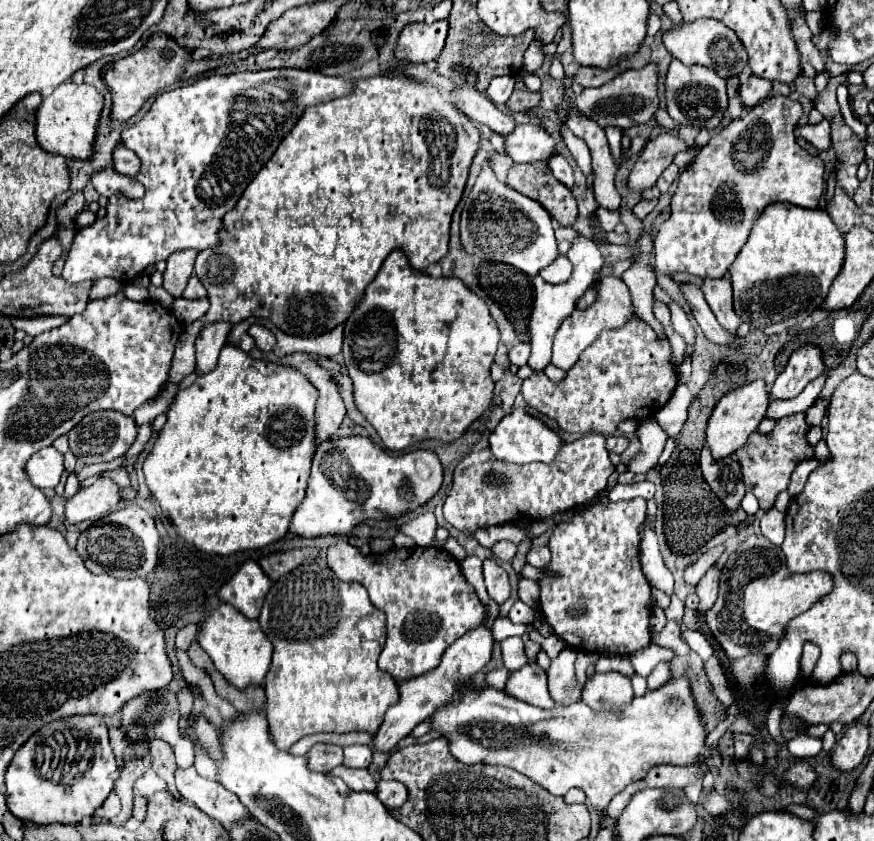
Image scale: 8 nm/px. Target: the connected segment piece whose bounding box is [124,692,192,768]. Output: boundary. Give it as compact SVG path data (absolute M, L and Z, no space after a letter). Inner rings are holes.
M170 692L170 704L164 700L158 700L156 694L144 694L144 696L128 702L128 706L124 708L124 722L128 724L128 738L132 742L162 738L162 740L172 744L174 754L176 754L176 766L178 768L190 768L192 766L192 742L188 738L180 736L178 720L180 720L180 714L178 714L178 704L176 704L174 692Z

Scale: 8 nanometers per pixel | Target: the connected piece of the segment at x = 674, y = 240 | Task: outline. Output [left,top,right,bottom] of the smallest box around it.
[654,96,824,278]

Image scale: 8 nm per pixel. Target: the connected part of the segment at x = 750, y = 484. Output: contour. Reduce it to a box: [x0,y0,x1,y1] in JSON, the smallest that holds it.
[736,414,812,510]

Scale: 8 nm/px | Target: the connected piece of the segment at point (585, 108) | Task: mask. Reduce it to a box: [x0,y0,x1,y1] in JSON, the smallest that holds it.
[556,62,658,130]

